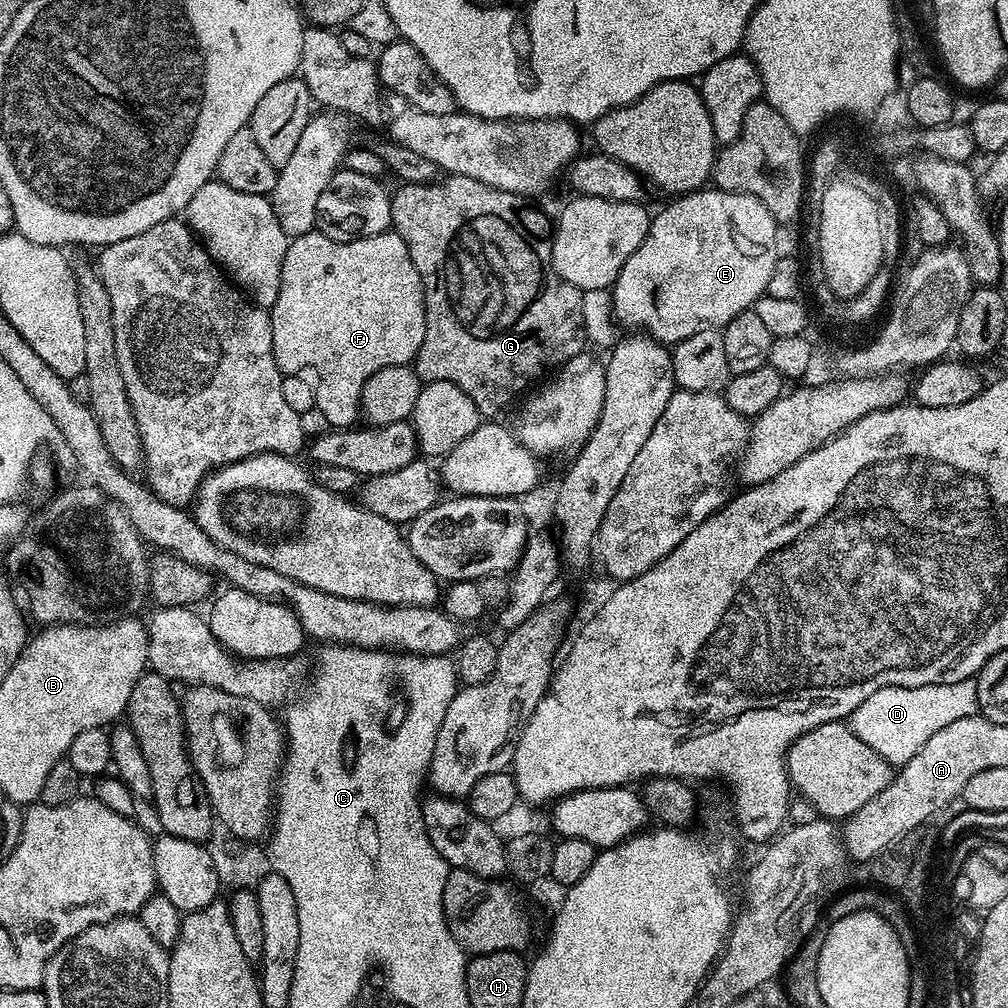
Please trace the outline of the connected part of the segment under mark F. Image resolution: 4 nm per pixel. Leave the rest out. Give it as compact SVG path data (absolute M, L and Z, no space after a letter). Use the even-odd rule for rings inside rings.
M319 230L291 237L282 262L282 286L270 315L274 362L288 378L303 368L316 372L314 406L326 414L326 422L332 430L348 430L357 423L361 415L362 386L370 374L378 374L378 370L386 370L386 366L411 365L426 334L422 278L418 278L418 270L414 270L414 262L410 262L406 242L402 242L395 230L350 242L331 240Z

